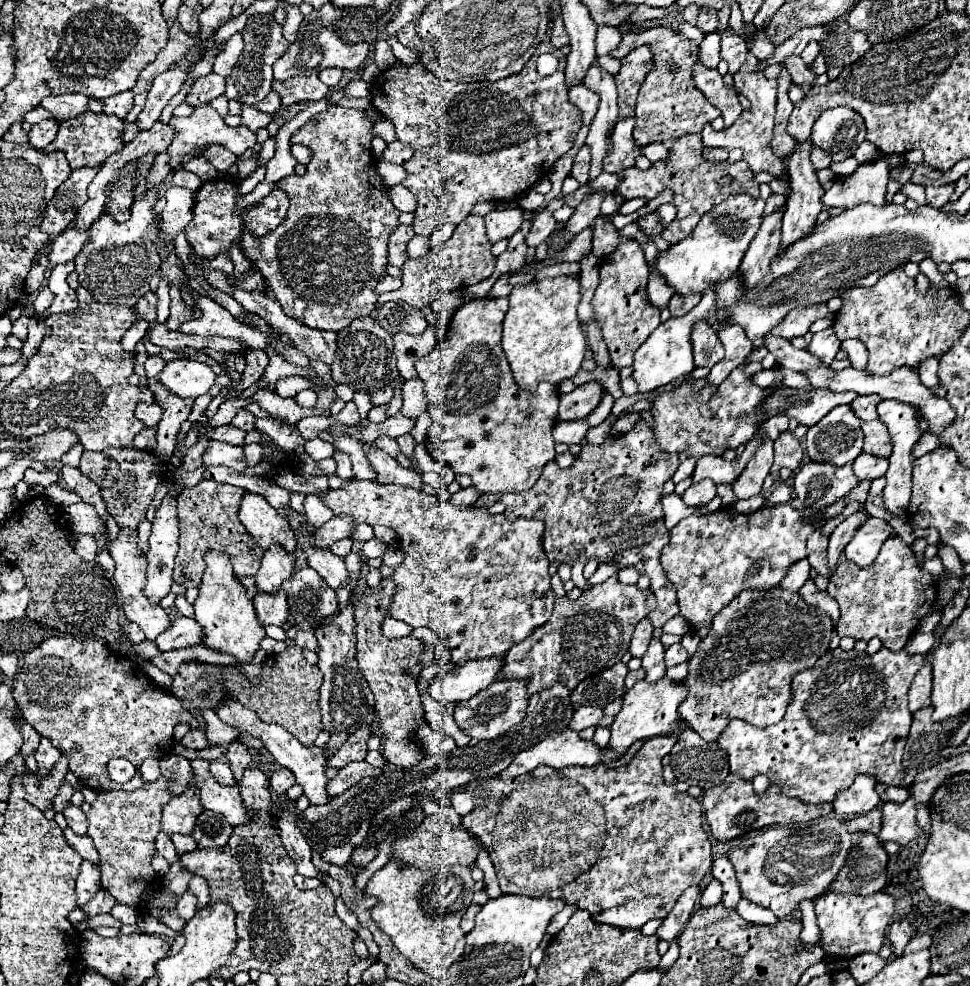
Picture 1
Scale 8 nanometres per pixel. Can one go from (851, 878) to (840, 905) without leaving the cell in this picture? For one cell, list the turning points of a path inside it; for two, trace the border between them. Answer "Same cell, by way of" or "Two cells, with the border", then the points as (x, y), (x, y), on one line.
Two cells, with the border (827, 893), (832, 893), (835, 895), (853, 894), (868, 897), (873, 896), (874, 894), (876, 894), (876, 892), (883, 891)

